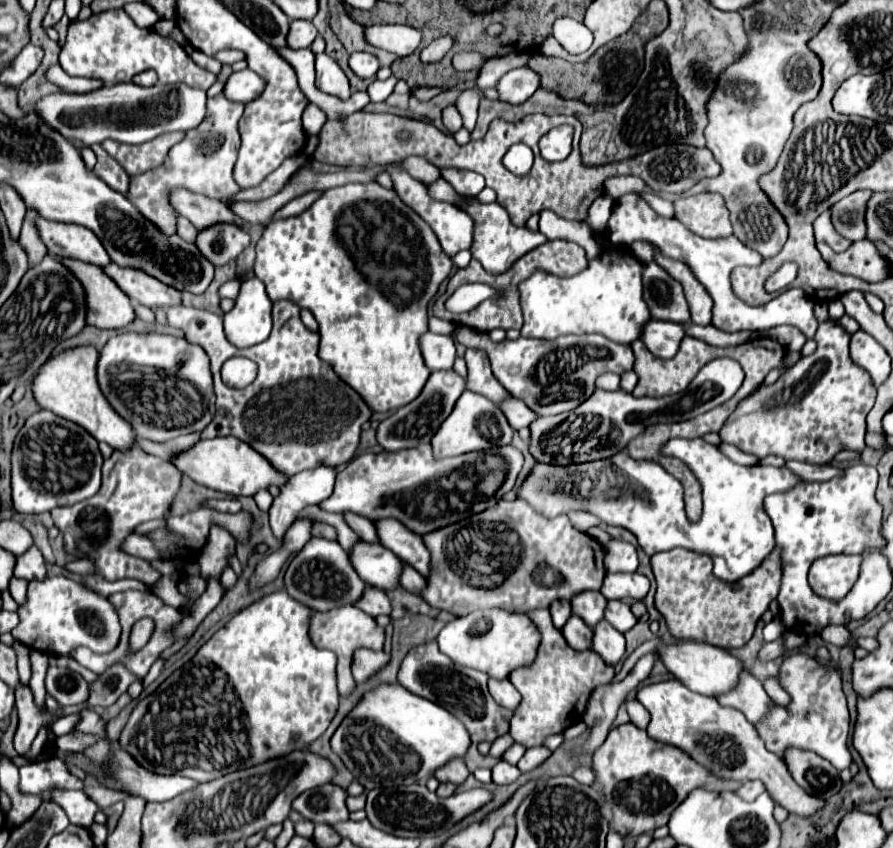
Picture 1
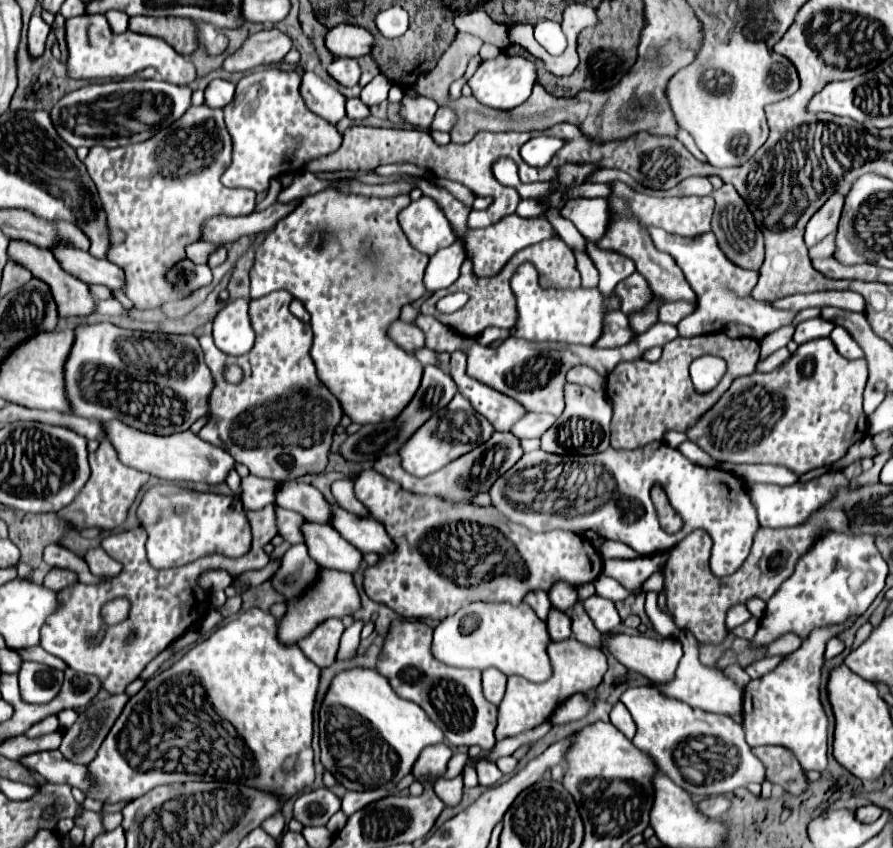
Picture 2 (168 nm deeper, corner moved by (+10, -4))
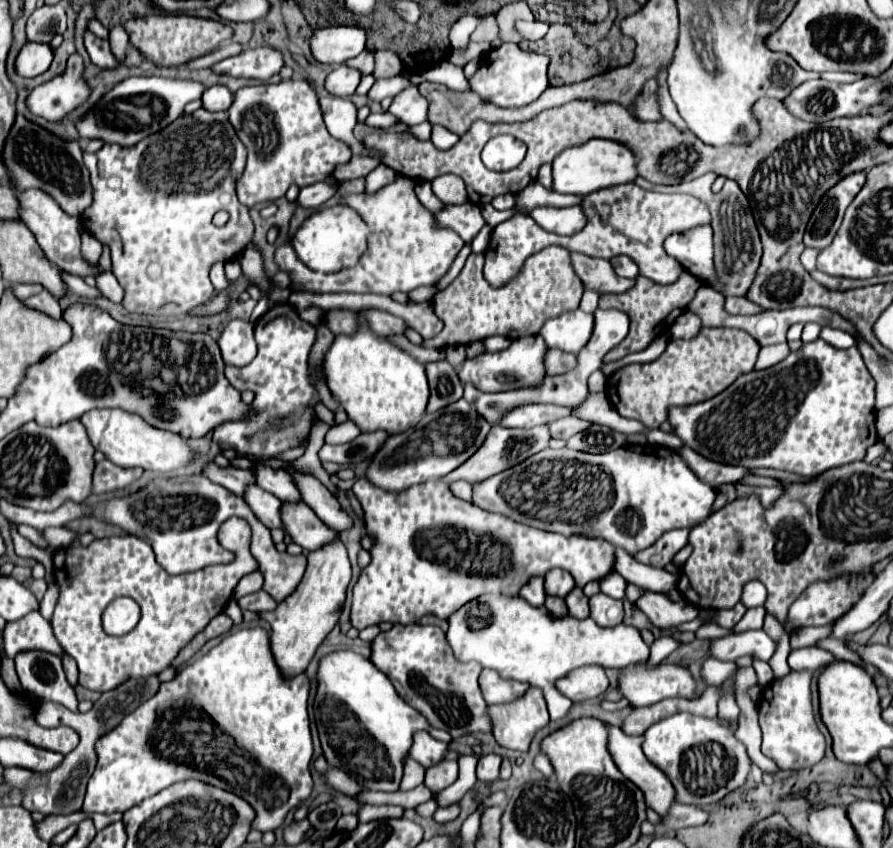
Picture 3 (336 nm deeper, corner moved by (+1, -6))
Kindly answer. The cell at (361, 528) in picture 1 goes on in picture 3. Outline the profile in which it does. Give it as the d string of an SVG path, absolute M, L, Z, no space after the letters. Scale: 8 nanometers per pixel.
M257 467L257 485L265 491L279 497L283 503L301 503L301 491L297 489L297 483L293 477L283 469L271 469L271 467Z

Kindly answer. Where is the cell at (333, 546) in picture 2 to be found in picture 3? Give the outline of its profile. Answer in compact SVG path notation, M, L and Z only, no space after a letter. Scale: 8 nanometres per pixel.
M283 503L281 519L291 539L307 551L317 551L323 545L329 545L339 539L339 533L329 529L305 503L303 505Z

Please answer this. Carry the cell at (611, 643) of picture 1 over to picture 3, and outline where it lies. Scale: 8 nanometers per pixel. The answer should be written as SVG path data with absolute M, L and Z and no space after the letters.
M575 587L567 597L565 603L569 607L569 615L577 617L577 619L587 619L589 613L589 599L583 595L583 591L579 587Z

